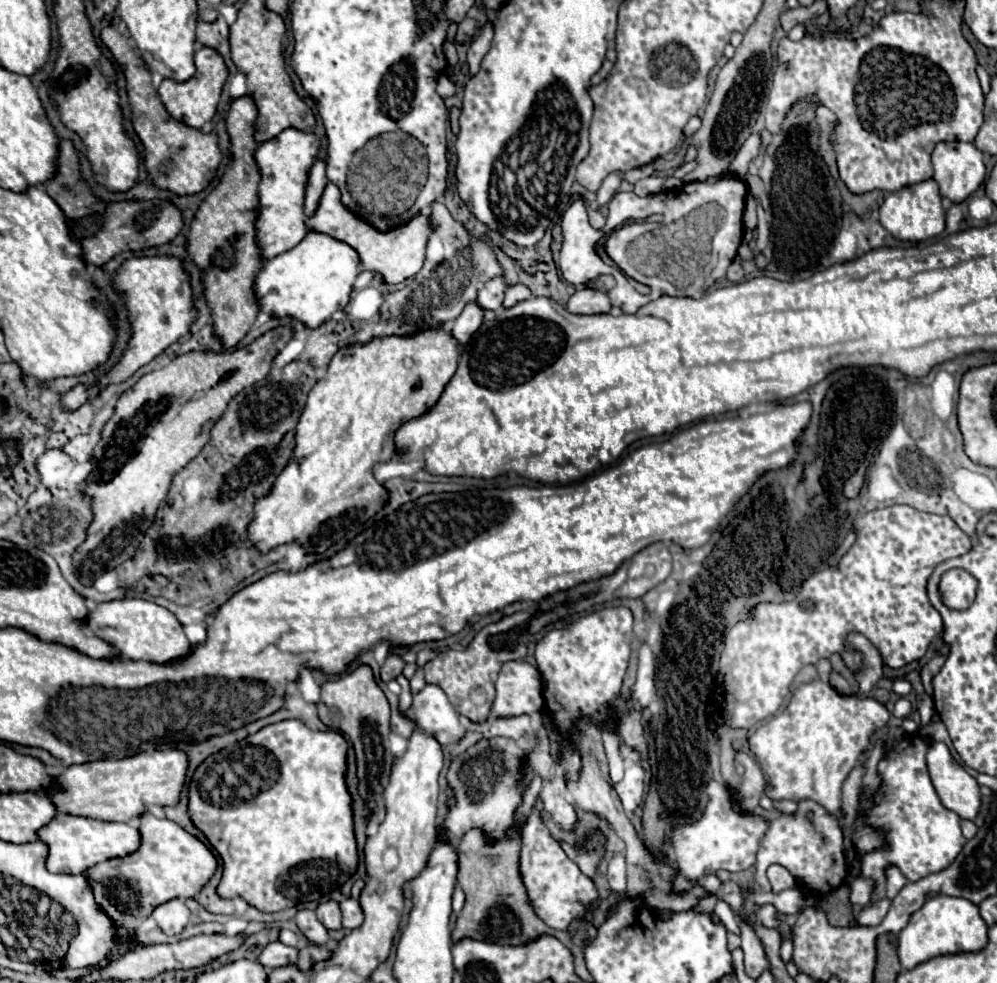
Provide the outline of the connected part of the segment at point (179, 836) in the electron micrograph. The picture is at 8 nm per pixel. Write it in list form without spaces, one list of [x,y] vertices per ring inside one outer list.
[[[144,813],[140,835],[142,845],[136,853],[104,861],[96,869],[88,871],[88,879],[96,889],[96,901],[100,901],[100,907],[112,917],[112,921],[116,921],[116,925],[128,925],[128,929],[136,929],[140,921],[164,901],[196,897],[218,869],[214,853],[174,821],[156,819],[154,815]]]

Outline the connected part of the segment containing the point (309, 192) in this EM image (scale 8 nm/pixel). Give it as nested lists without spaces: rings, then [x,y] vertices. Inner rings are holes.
[[[316,161],[310,167],[310,175],[308,175],[308,185],[306,185],[306,199],[304,199],[304,213],[312,215],[316,211],[318,199],[326,187],[328,179],[324,173],[324,161]]]

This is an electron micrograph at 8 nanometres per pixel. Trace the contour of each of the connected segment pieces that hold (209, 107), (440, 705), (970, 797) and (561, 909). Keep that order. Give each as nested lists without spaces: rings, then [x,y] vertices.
[[[200,47],[196,51],[194,63],[196,63],[196,73],[192,79],[184,81],[184,83],[174,83],[174,81],[164,79],[158,87],[158,95],[160,95],[160,101],[172,119],[176,119],[192,129],[202,129],[202,125],[208,123],[216,113],[228,69],[226,69],[222,57],[214,49],[204,49],[204,47]]]
[[[426,685],[412,701],[414,721],[424,729],[424,733],[432,733],[440,741],[440,745],[458,743],[466,729],[458,721],[456,709],[450,705],[446,693],[438,685]]]
[[[942,741],[928,747],[926,761],[942,805],[954,811],[960,819],[974,819],[980,809],[980,785],[976,779],[954,761],[950,749]]]
[[[532,811],[532,817],[522,829],[522,853],[520,853],[520,873],[528,889],[528,897],[538,913],[538,917],[552,929],[566,931],[570,923],[586,913],[590,901],[598,899],[598,891],[590,877],[580,873],[578,865],[566,857],[562,847],[548,833],[546,825],[540,819],[538,811]]]

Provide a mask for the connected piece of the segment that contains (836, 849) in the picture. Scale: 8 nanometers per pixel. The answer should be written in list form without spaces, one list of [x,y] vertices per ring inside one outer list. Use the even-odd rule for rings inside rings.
[[[810,799],[798,801],[798,809],[794,815],[782,813],[778,819],[770,823],[770,831],[764,835],[764,841],[758,849],[756,859],[756,883],[762,891],[772,891],[772,885],[766,877],[770,865],[778,863],[790,871],[790,875],[806,889],[816,895],[826,895],[840,885],[844,885],[850,877],[850,869],[844,855],[844,829],[840,825],[842,811],[828,813],[822,805]],[[806,811],[816,811],[816,823],[806,821]]]

